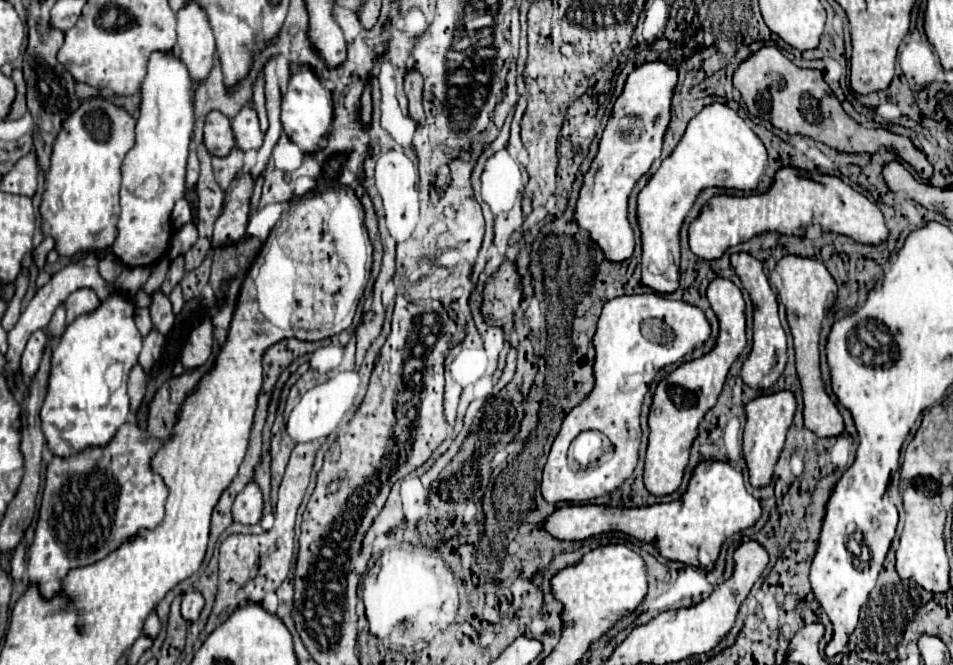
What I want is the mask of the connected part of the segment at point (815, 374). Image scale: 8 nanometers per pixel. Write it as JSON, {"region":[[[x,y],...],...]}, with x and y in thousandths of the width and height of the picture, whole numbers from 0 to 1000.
{"region":[[[823,385],[814,397],[814,409],[818,412],[823,424],[823,436],[816,445],[825,463],[827,490],[833,508],[835,559],[837,559],[837,571],[842,580],[842,598],[844,598],[844,641],[858,656],[879,656],[886,638],[884,638],[884,626],[877,608],[869,598],[863,580],[860,535],[858,535],[858,493],[860,493],[860,484],[865,481],[867,466],[877,451],[877,436],[879,436],[877,424],[863,394],[842,388],[842,385]]]}

